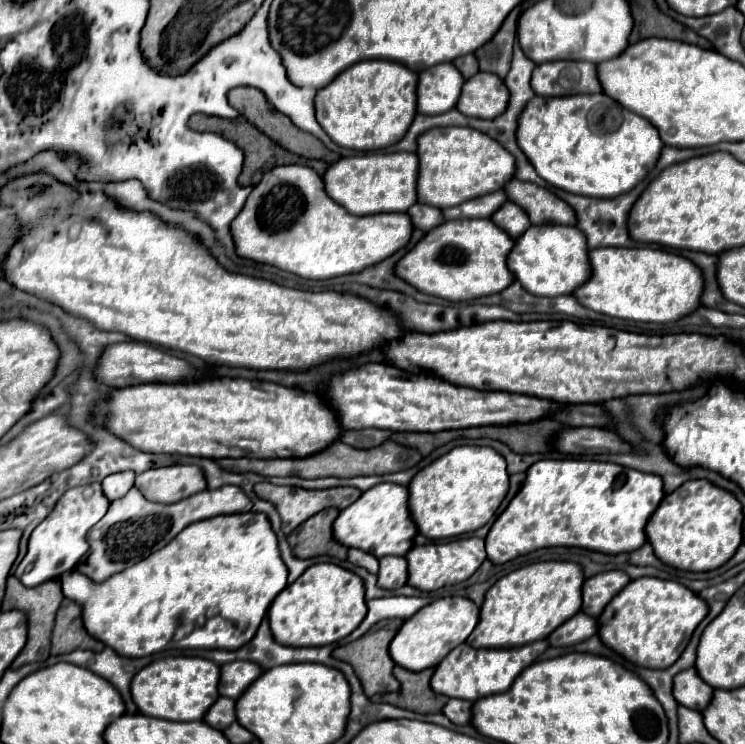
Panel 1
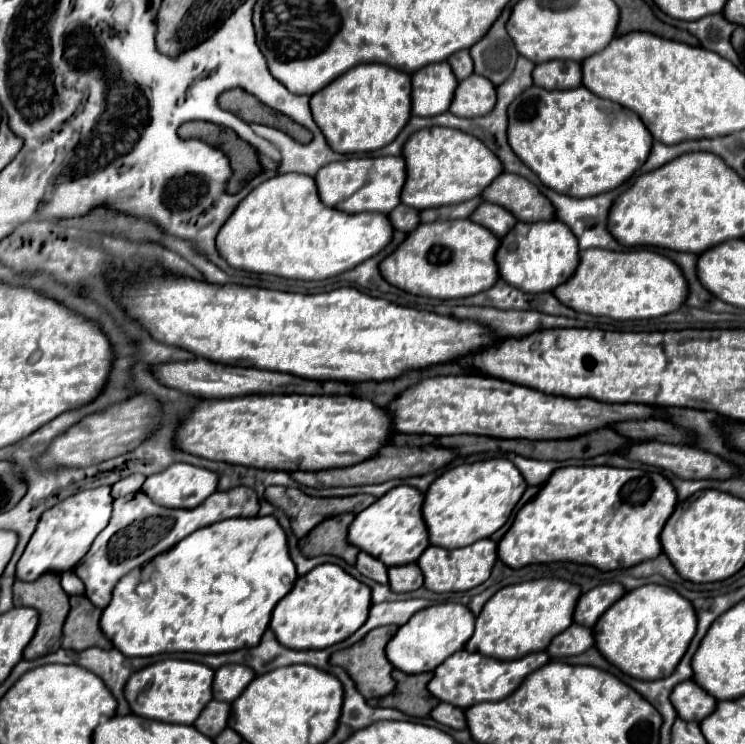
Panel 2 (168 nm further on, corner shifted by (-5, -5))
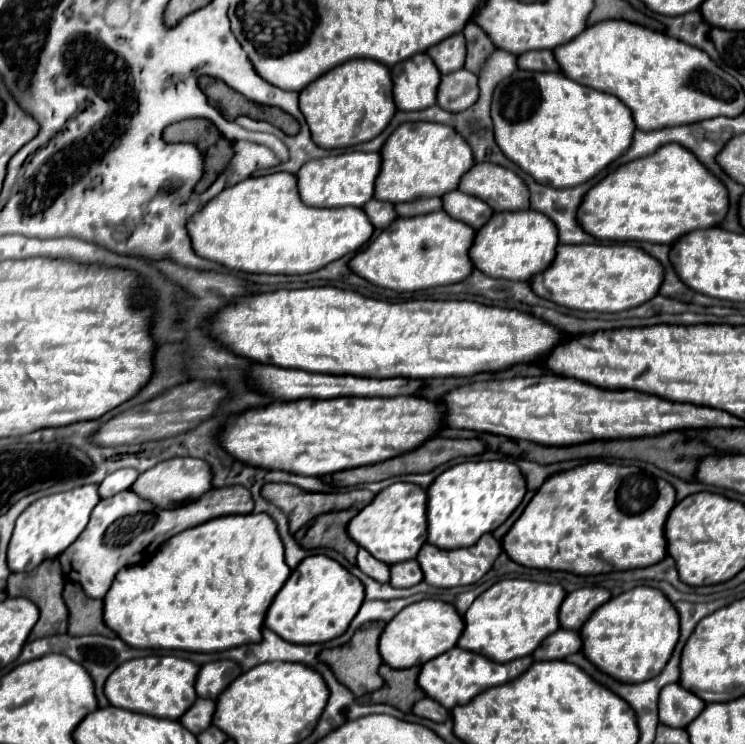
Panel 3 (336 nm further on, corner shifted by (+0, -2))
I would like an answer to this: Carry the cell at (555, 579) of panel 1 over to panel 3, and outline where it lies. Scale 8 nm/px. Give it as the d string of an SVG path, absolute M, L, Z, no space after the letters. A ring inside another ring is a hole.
M500 580L486 592L482 592L464 614L466 628L458 640L458 646L496 662L510 662L520 656L528 656L546 636L560 628L558 612L564 598L566 590L560 584Z

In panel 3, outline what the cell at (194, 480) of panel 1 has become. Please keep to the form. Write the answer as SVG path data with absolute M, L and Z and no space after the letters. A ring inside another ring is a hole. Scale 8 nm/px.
M196 458L164 460L140 474L138 480L132 484L132 490L138 496L162 508L178 508L180 504L186 504L188 500L196 500L196 496L202 496L204 492L208 492L208 488L212 488L212 470L208 462Z

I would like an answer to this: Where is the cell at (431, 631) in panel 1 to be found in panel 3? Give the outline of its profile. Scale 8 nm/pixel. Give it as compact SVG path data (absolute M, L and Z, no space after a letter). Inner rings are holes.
M422 600L400 610L400 614L390 620L380 636L380 656L392 668L422 666L428 660L454 648L462 630L464 620L452 604L440 600Z

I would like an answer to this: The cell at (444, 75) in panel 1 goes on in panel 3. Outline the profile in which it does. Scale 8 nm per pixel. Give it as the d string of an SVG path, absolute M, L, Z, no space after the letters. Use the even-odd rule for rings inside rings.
M428 54L412 56L404 64L392 68L392 80L396 80L394 96L398 110L426 110L436 104L436 92L440 86L440 70Z

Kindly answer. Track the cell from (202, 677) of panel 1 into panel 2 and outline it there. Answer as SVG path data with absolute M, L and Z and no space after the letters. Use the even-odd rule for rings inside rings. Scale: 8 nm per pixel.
M163 659L145 669L135 671L125 683L125 699L131 711L139 717L149 717L165 723L183 723L193 725L199 717L203 707L211 701L211 683L213 683L213 669L195 663L195 661L181 661L181 659Z

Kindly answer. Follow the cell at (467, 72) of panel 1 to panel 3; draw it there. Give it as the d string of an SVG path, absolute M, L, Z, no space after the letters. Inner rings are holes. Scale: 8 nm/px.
M462 34L450 36L448 40L436 44L436 48L428 48L428 56L432 56L434 64L442 74L460 70L466 58L466 40Z

